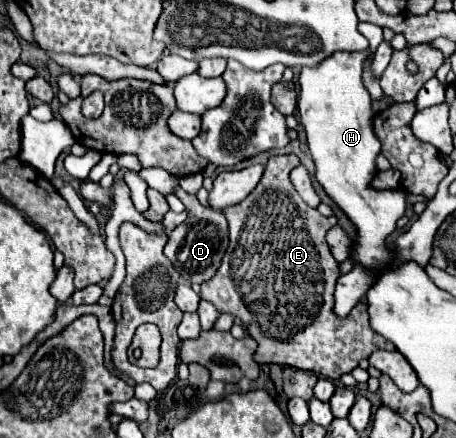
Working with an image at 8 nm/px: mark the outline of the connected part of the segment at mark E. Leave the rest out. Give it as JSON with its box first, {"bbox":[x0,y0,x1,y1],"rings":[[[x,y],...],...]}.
{"bbox":[199,154,395,380],"rings":[[[295,154],[269,158],[257,188],[243,202],[223,210],[229,220],[231,244],[217,274],[201,284],[199,296],[211,302],[219,312],[233,314],[243,322],[247,334],[259,344],[255,352],[255,360],[259,364],[283,364],[299,370],[311,370],[321,378],[339,380],[341,374],[357,368],[357,364],[363,358],[369,358],[371,352],[379,348],[395,350],[395,344],[371,330],[367,304],[363,300],[345,318],[333,314],[333,288],[341,272],[339,262],[329,252],[325,234],[337,224],[337,218],[325,218],[301,200],[289,180],[289,172],[295,166],[299,166],[299,158]]]}

